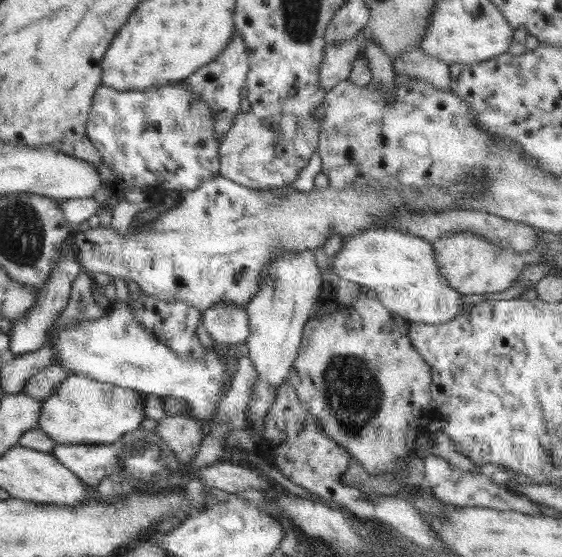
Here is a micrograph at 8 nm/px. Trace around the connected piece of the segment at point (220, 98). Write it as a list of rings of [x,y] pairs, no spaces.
[[[235,29],[234,36],[225,46],[223,53],[217,55],[212,62],[202,65],[195,73],[181,80],[183,87],[191,91],[197,99],[201,99],[209,113],[213,115],[214,133],[213,139],[217,145],[221,145],[227,130],[235,121],[235,115],[241,112],[241,90],[246,87],[246,78],[249,71],[248,57],[245,42],[242,35]]]

